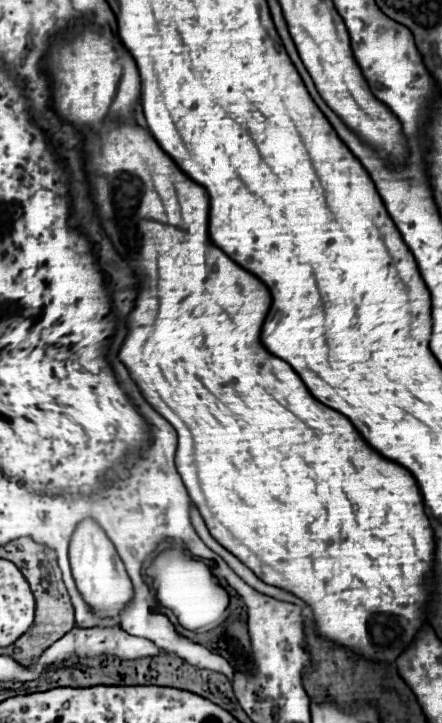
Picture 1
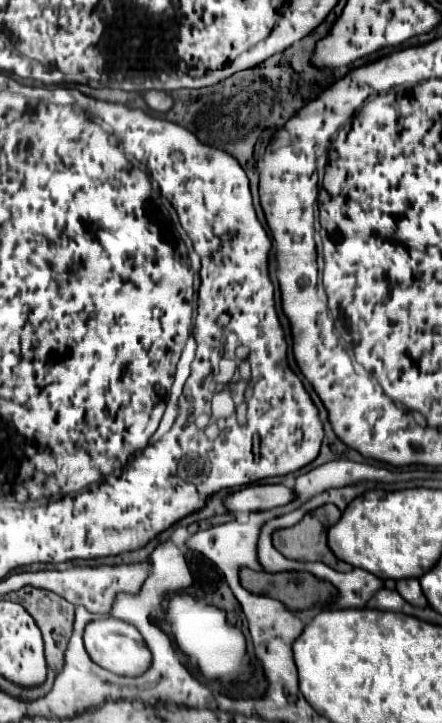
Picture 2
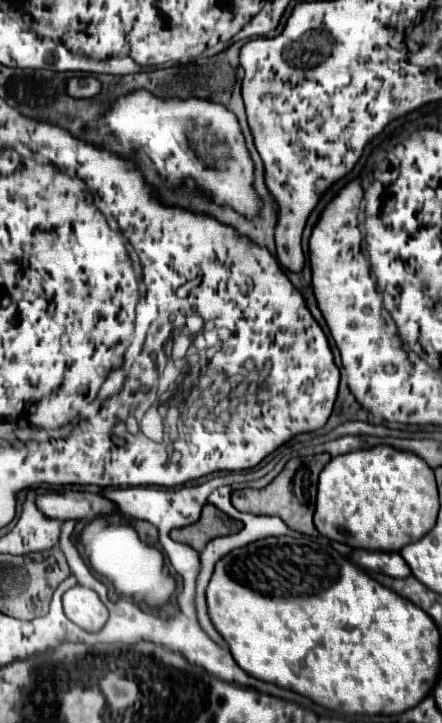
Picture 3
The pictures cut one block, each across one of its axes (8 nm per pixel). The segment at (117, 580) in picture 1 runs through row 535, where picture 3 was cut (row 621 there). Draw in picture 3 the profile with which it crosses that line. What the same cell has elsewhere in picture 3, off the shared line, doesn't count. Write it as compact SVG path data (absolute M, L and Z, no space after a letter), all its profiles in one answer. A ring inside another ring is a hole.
M76 584L68 592L64 592L62 602L66 616L88 632L98 632L108 620L108 610L92 588Z

